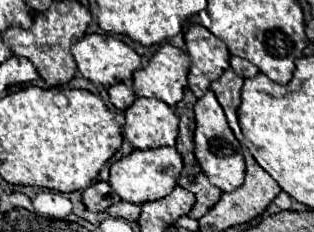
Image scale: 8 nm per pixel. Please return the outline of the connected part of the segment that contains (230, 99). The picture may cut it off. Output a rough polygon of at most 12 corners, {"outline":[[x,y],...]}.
{"outline":[[226,70],[212,90],[238,141],[247,141],[238,122],[244,80]]}

